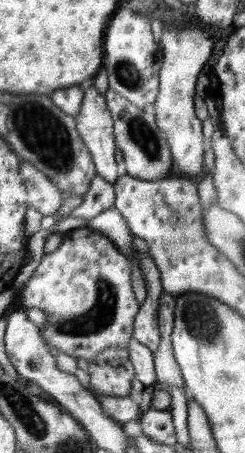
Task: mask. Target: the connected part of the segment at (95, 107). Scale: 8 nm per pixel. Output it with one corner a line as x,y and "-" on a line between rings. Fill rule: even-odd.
95,86
84,91
76,128
92,155
96,175
114,184
122,165
115,160
114,123
105,96

